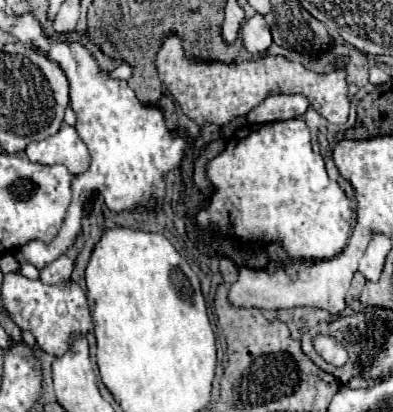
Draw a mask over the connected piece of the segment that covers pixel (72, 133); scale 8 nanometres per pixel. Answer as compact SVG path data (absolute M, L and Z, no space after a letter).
M63 125L57 135L51 135L43 141L33 141L25 149L27 157L33 163L65 165L73 175L85 173L89 169L89 151L79 139L77 131L69 125Z

